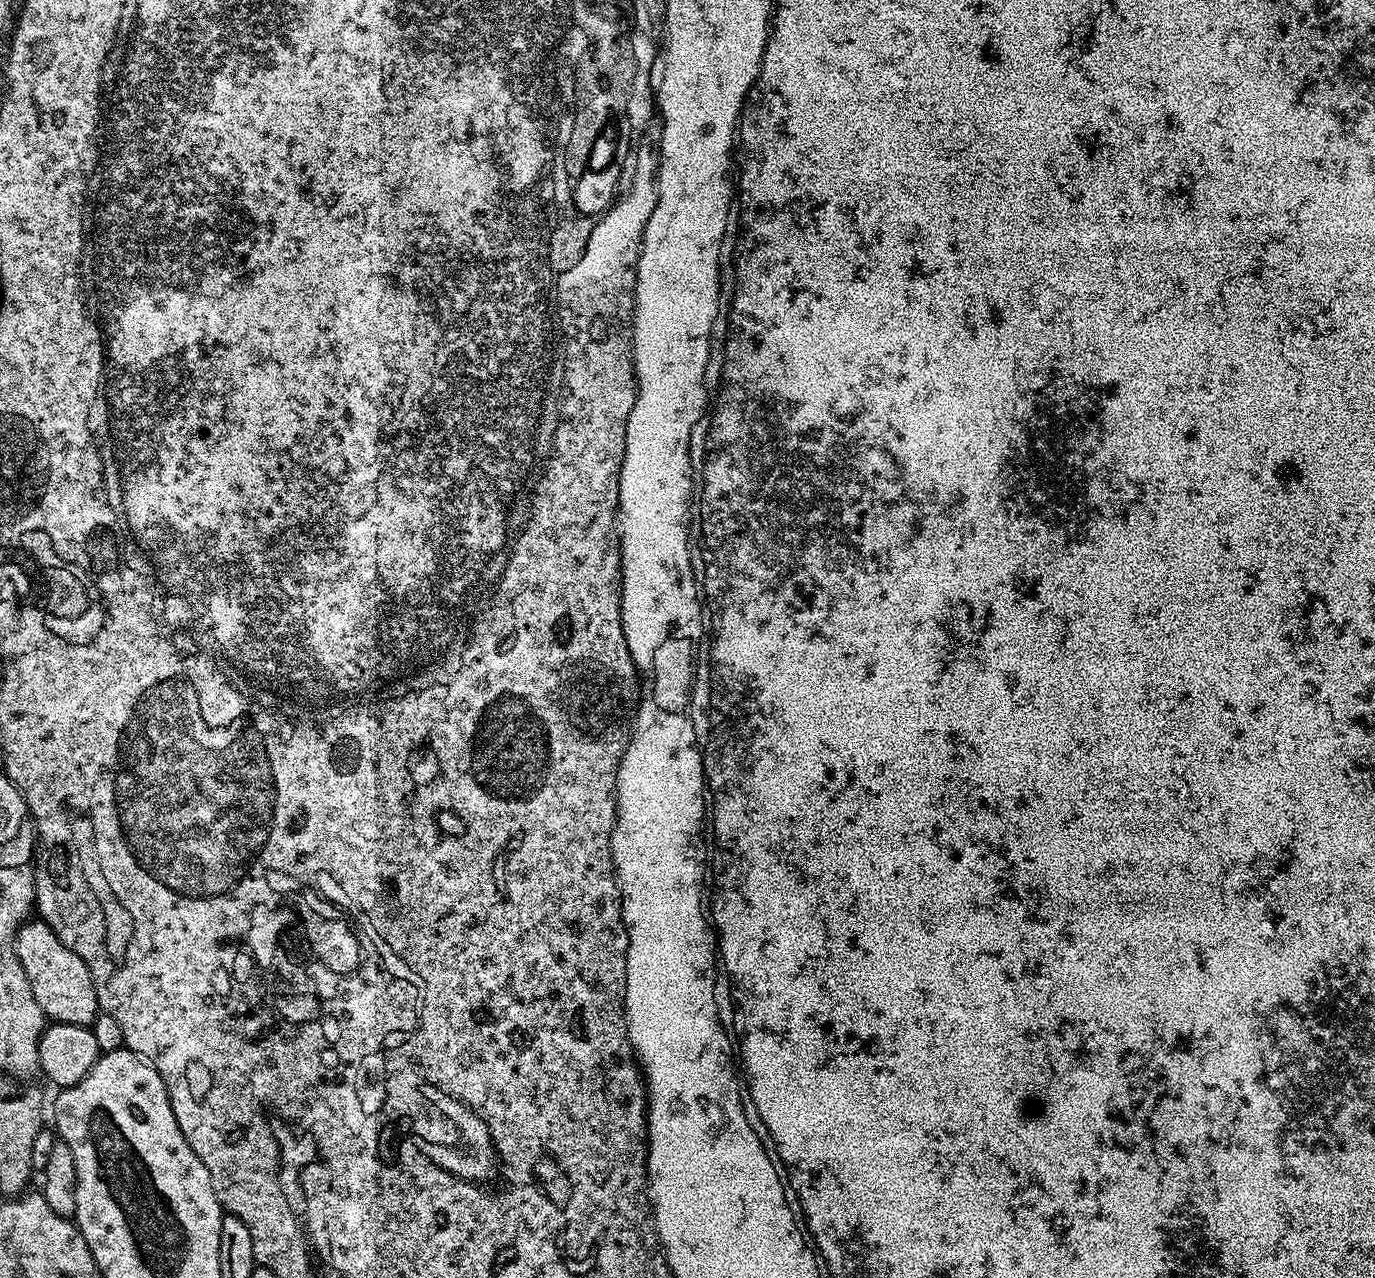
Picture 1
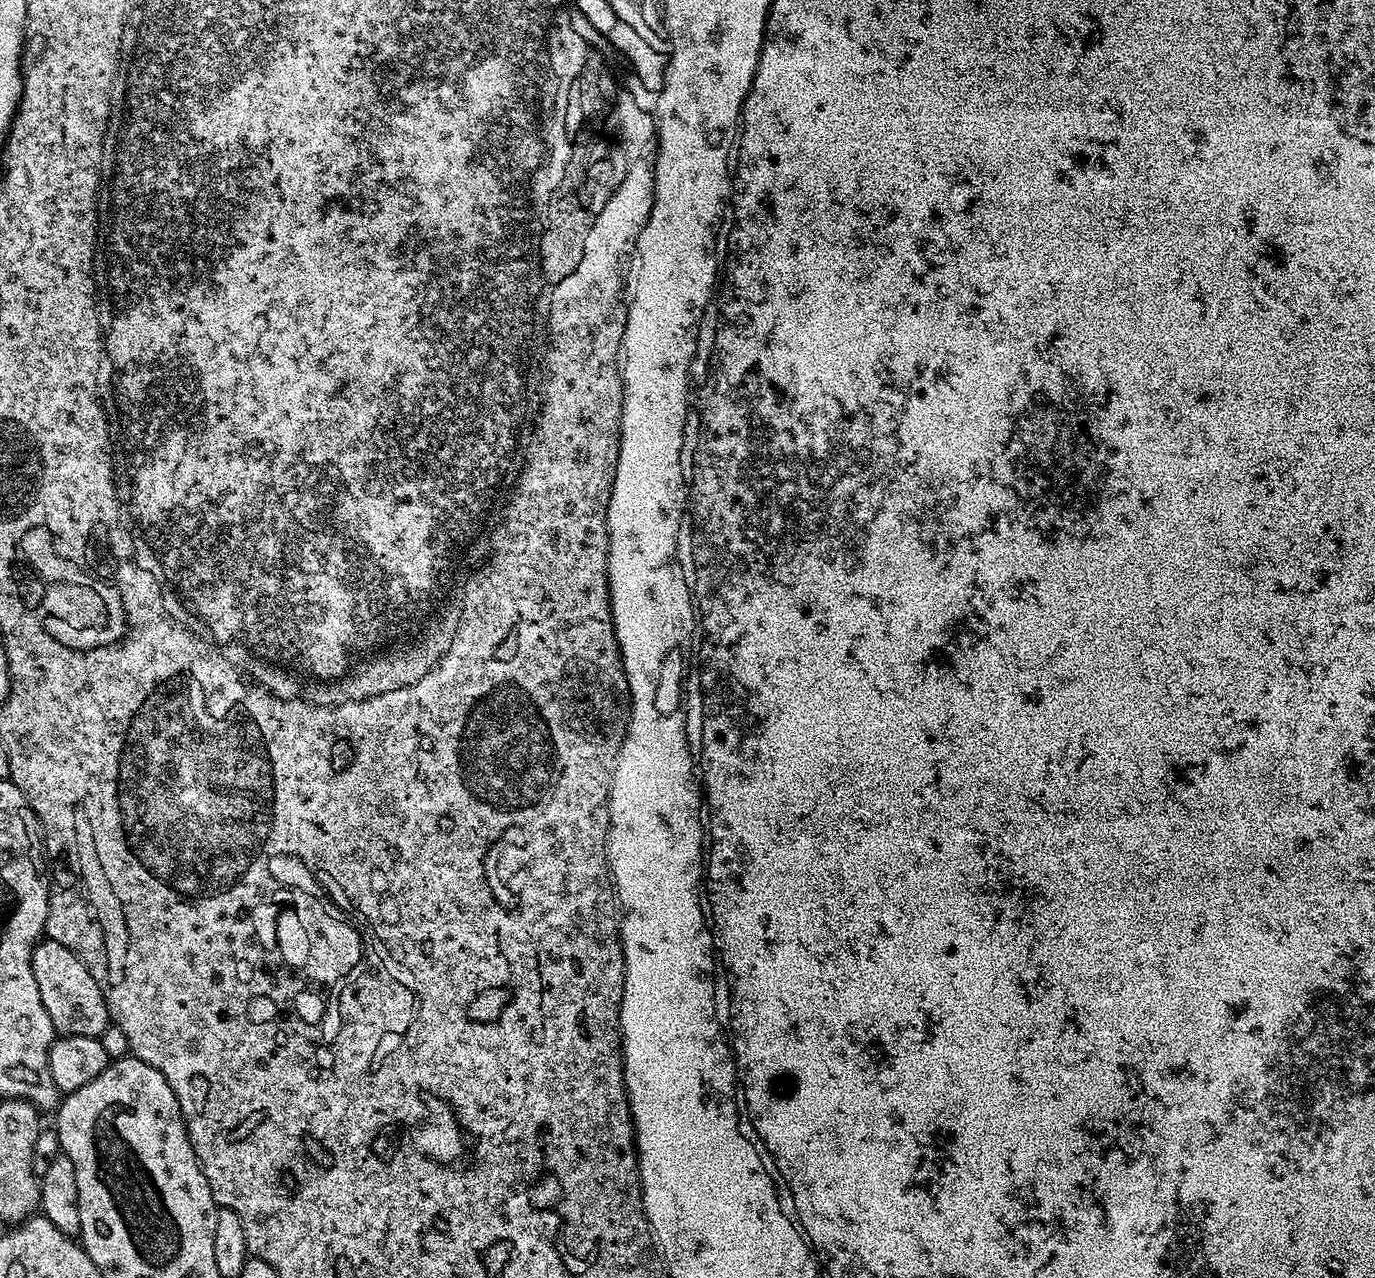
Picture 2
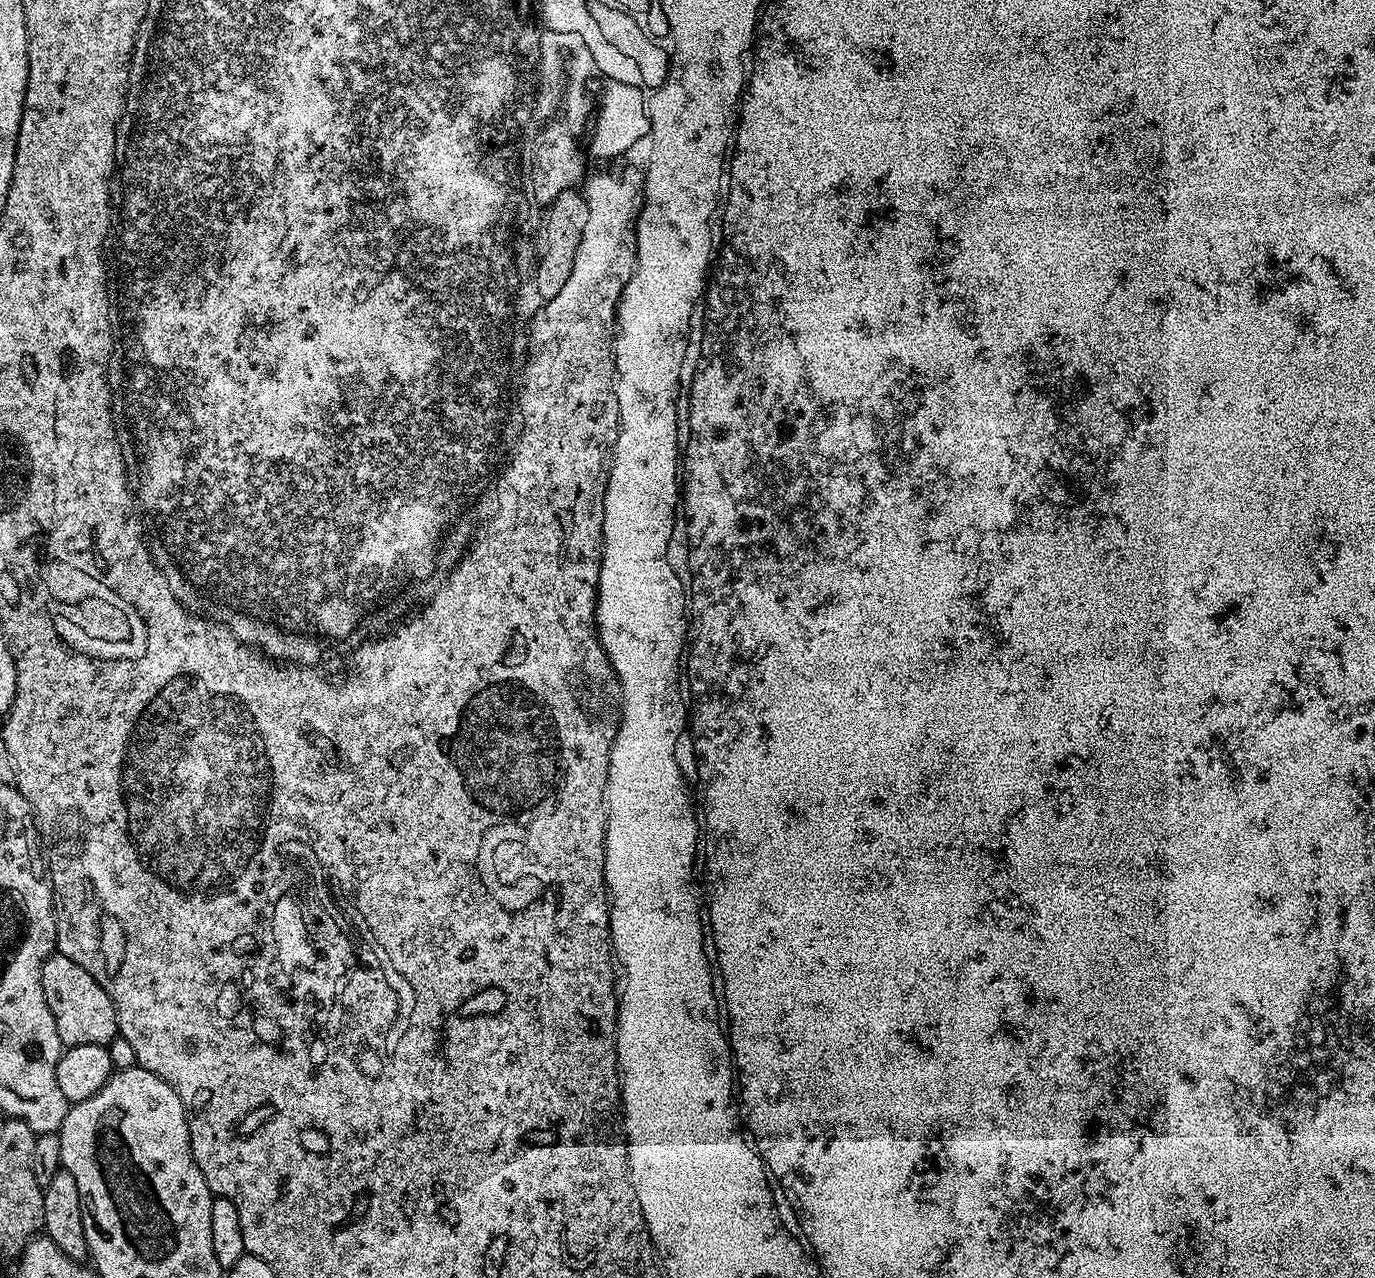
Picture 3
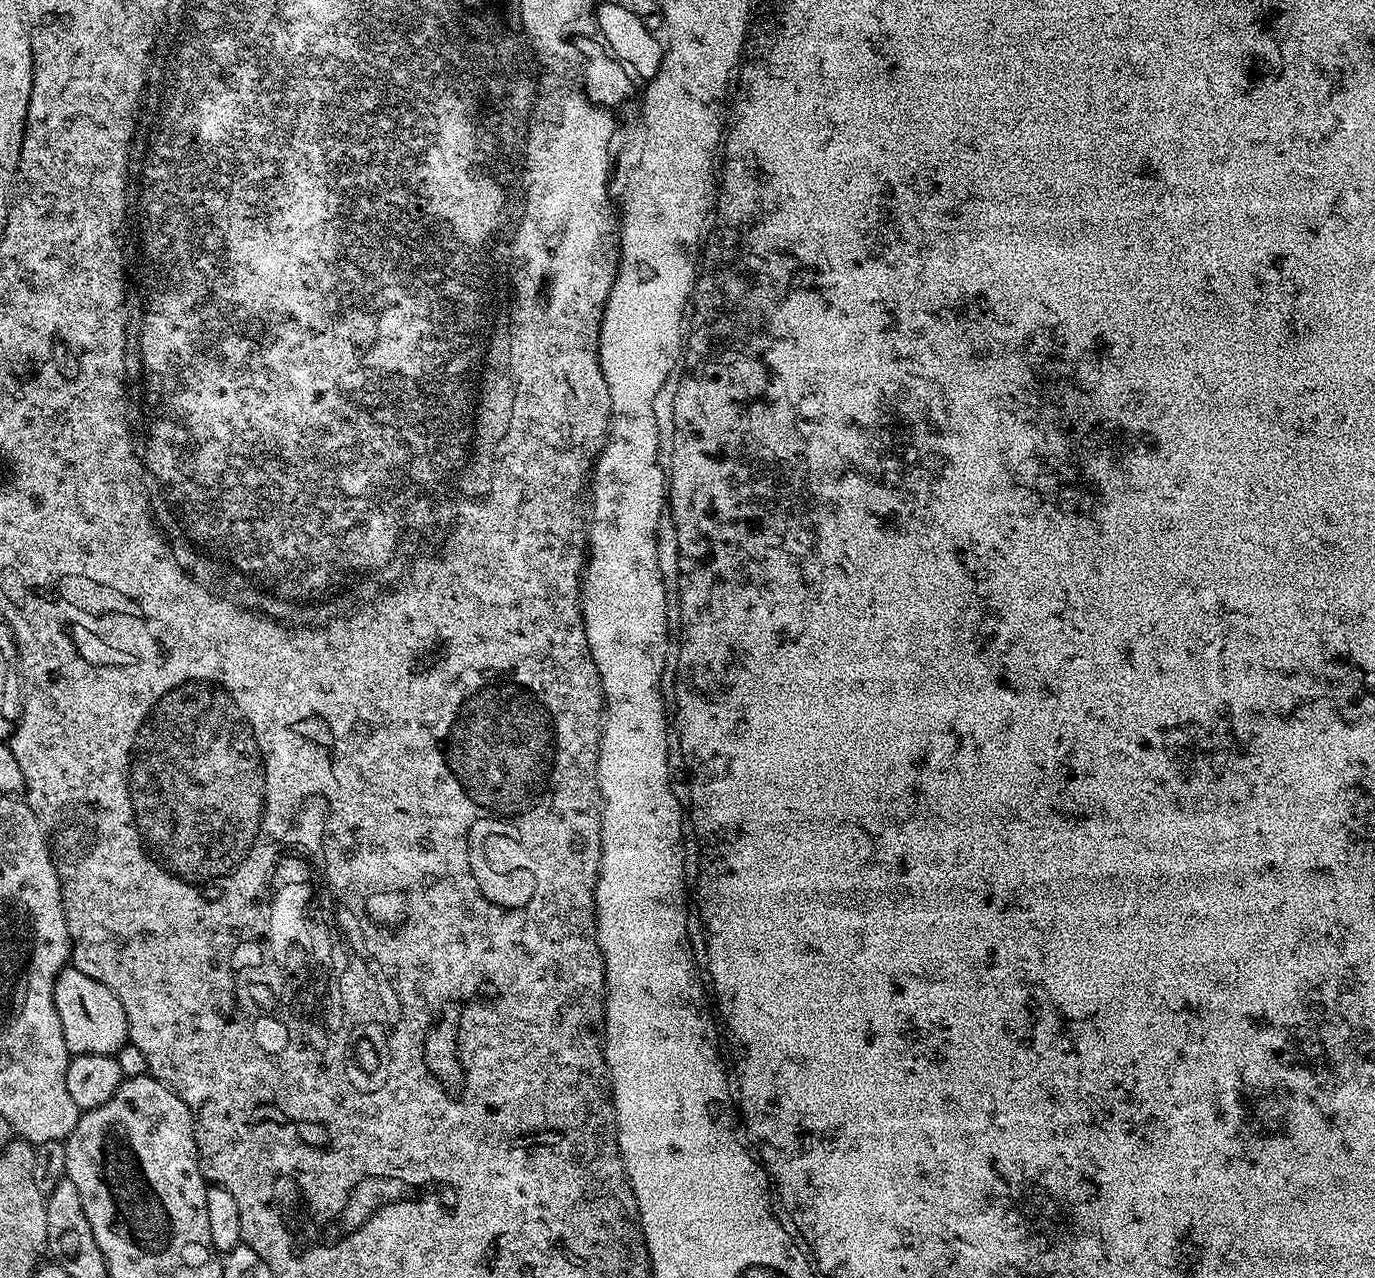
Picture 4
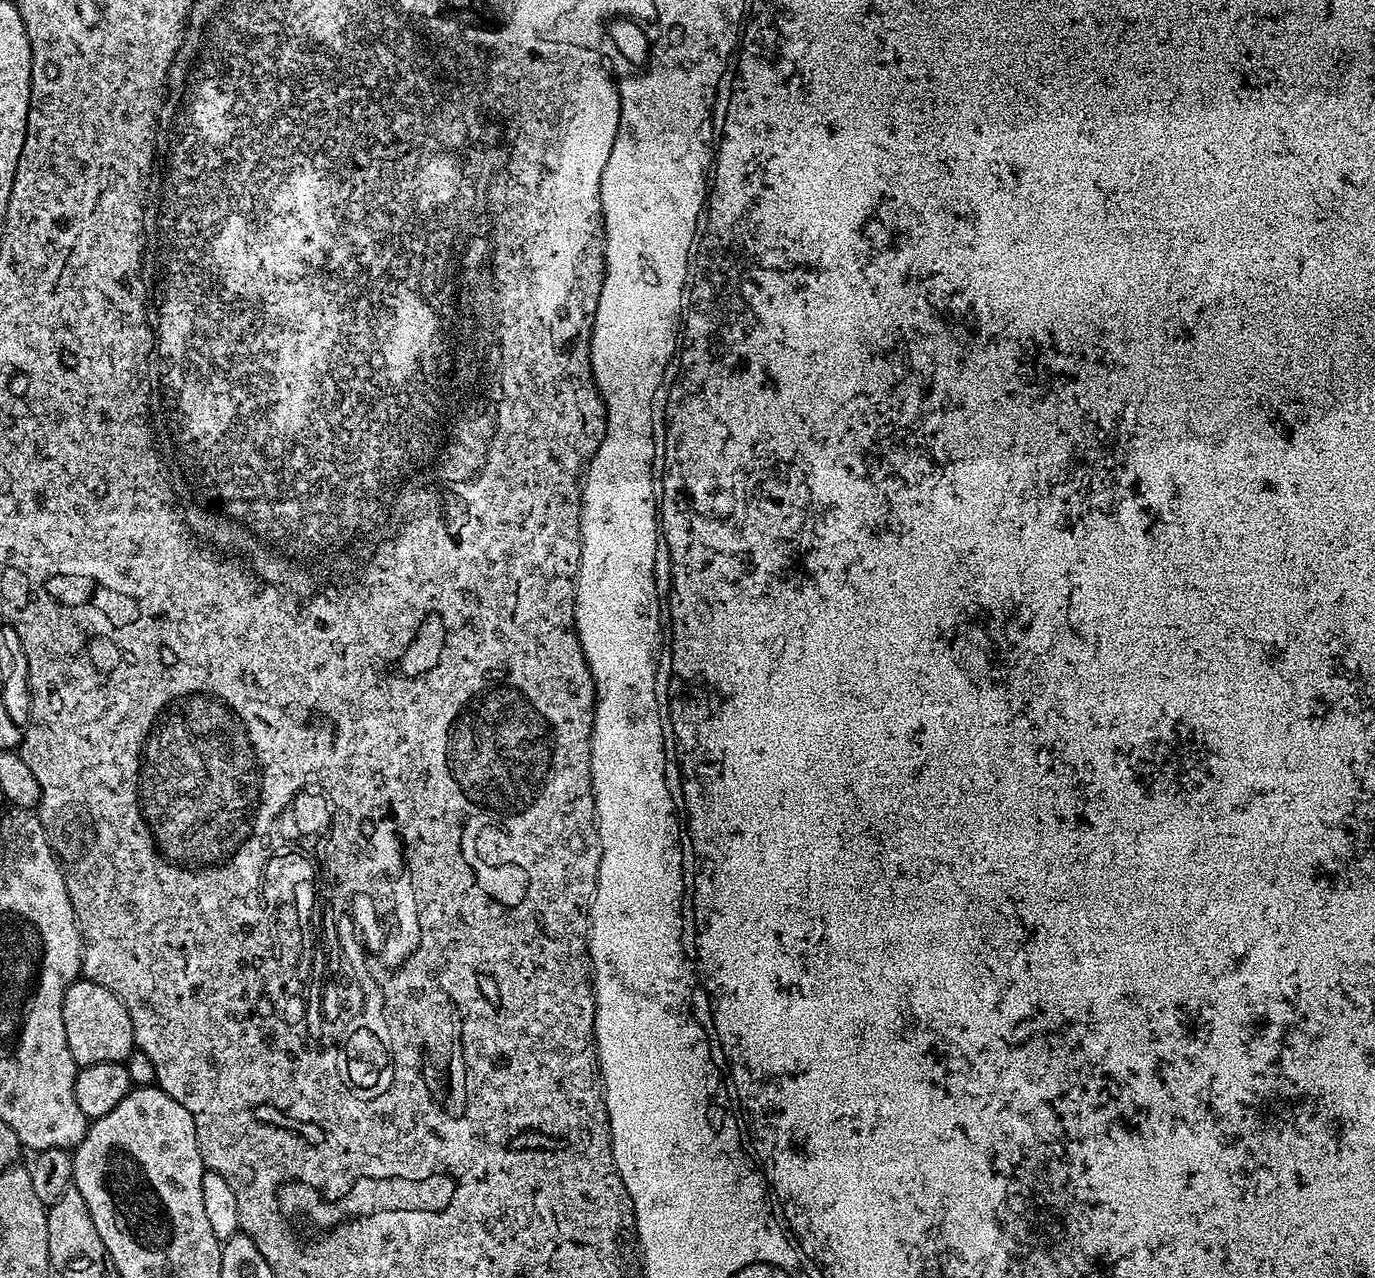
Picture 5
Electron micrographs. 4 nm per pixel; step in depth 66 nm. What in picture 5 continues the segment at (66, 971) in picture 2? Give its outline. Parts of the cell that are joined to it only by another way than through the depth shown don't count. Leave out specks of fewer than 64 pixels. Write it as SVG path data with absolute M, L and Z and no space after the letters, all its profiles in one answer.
M78 978L68 987L62 998L62 1026L66 1026L66 1046L70 1046L70 1054L78 1066L101 1064L102 1062L122 1064L136 1048L134 1030L126 1006L114 993L106 990L106 986L98 986L98 982Z

